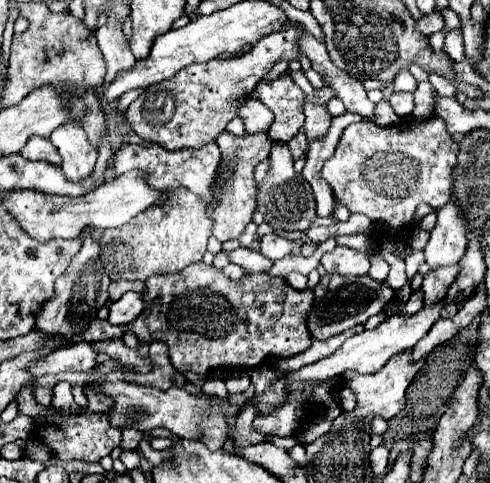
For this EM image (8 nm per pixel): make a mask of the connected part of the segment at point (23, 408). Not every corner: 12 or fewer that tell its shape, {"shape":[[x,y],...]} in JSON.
{"shape":[[30,380],[18,412],[60,460],[98,462],[120,444],[104,414],[58,414],[36,404]]}

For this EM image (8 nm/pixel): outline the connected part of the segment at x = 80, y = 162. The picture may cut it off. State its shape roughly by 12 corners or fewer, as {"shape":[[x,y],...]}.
{"shape":[[80,122],[50,136],[62,170],[76,182],[92,174],[98,150]]}

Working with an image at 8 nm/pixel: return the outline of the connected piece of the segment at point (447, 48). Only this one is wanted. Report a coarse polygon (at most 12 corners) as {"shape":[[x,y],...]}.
{"shape":[[462,28],[446,34],[444,52],[460,62],[464,58]]}

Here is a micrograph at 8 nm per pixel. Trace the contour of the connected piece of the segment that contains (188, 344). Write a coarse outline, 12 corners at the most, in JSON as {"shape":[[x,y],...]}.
{"shape":[[204,262],[146,280],[128,326],[178,372],[254,368],[310,348],[314,294]]}

